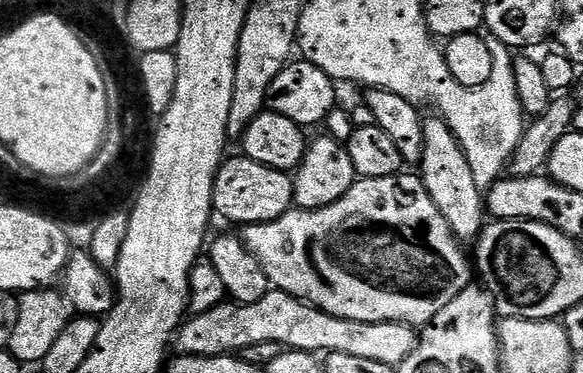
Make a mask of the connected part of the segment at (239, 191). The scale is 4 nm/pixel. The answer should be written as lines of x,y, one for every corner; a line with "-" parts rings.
245,156
227,157
214,181
214,208
217,217
242,226
271,222
294,206
294,179
287,171
273,170

